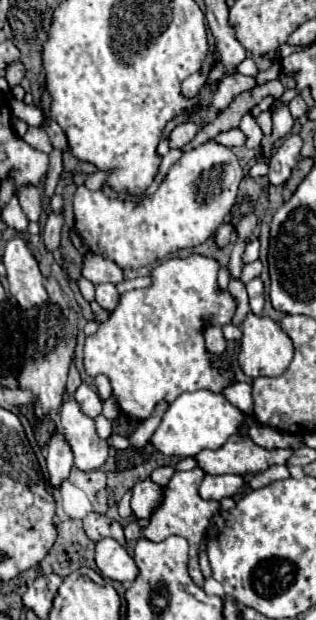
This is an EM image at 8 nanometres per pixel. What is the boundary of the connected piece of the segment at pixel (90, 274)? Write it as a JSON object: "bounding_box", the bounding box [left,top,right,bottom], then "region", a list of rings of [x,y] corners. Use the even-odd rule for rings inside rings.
{"bounding_box":[81,252,125,286],"region":[[[91,252],[87,254],[87,260],[83,264],[83,272],[81,274],[83,274],[83,278],[91,280],[93,284],[111,282],[113,286],[117,286],[117,284],[121,284],[125,280],[123,278],[123,270],[117,264],[105,260],[105,258],[97,256],[97,254],[91,254]]]}

